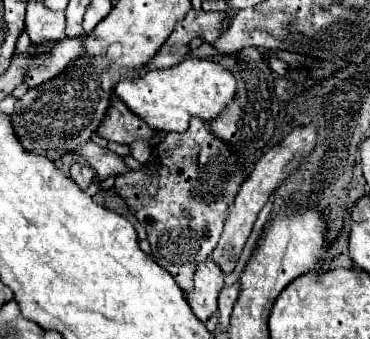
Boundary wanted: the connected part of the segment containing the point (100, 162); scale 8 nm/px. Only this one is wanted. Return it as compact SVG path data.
M89 140L85 144L79 144L73 154L83 156L91 164L91 168L95 168L95 172L101 180L129 172L129 166L123 162L121 156L117 156L111 150L105 150L103 146L95 144L93 140Z

